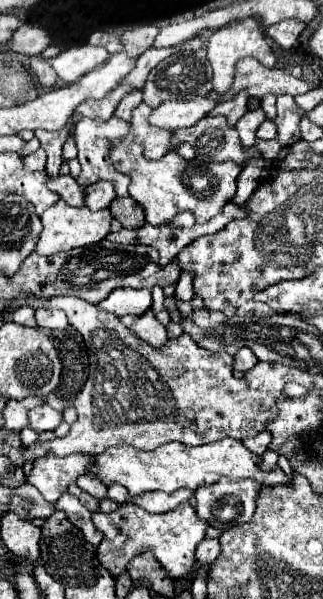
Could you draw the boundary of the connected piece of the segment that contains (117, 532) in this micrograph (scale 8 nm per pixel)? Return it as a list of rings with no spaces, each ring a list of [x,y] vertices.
[[[123,503],[113,513],[95,513],[93,523],[95,529],[103,533],[103,541],[99,543],[97,555],[101,557],[101,563],[107,565],[113,577],[121,575],[133,557],[151,551],[173,581],[187,579],[195,573],[197,569],[195,551],[197,545],[205,539],[205,531],[209,527],[207,521],[197,517],[195,509],[189,503],[181,503],[177,509],[161,515],[149,513],[133,503]]]

